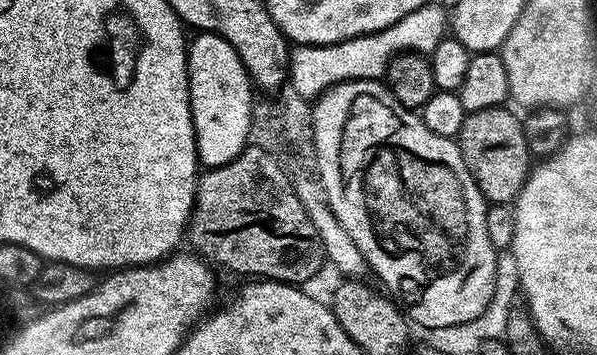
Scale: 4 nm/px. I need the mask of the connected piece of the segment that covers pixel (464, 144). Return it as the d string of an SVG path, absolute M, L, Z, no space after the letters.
M507 106L478 109L465 114L458 136L462 161L489 204L511 204L528 180L530 152L521 116Z

